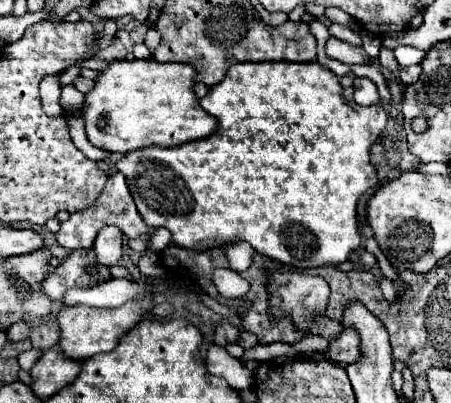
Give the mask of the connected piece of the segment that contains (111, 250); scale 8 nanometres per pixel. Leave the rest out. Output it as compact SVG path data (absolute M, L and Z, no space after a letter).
M104 226L94 242L94 250L96 250L96 258L98 264L106 264L106 266L114 266L120 262L122 258L122 232L118 226Z

